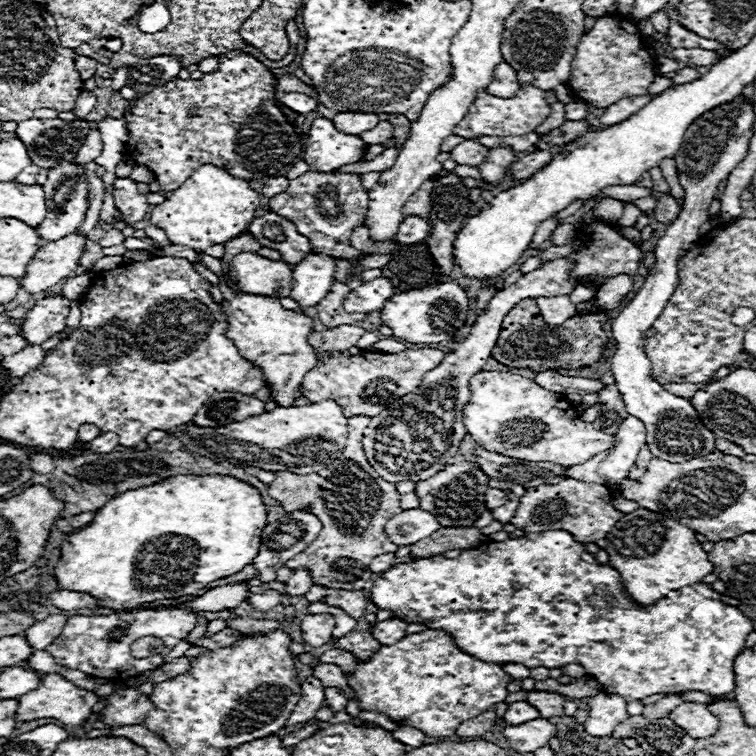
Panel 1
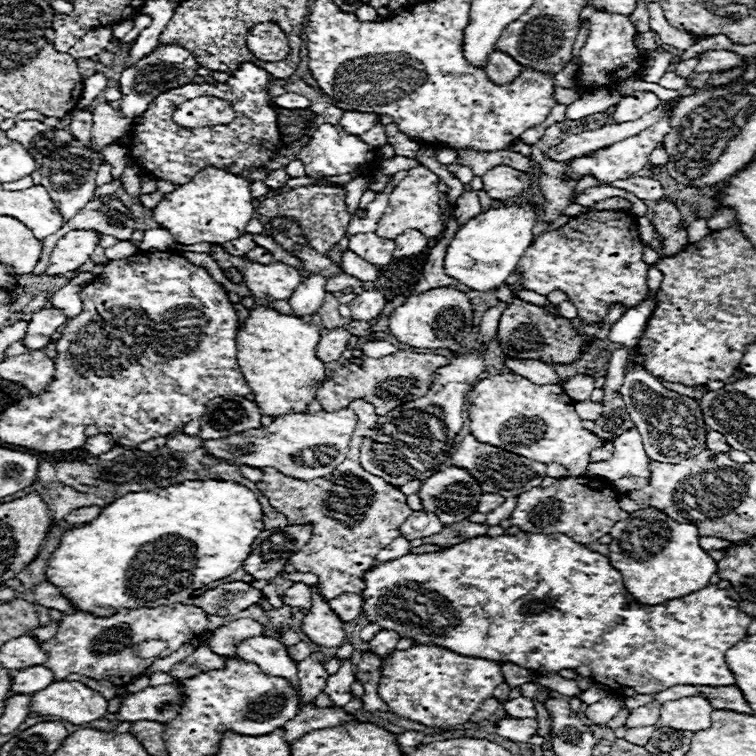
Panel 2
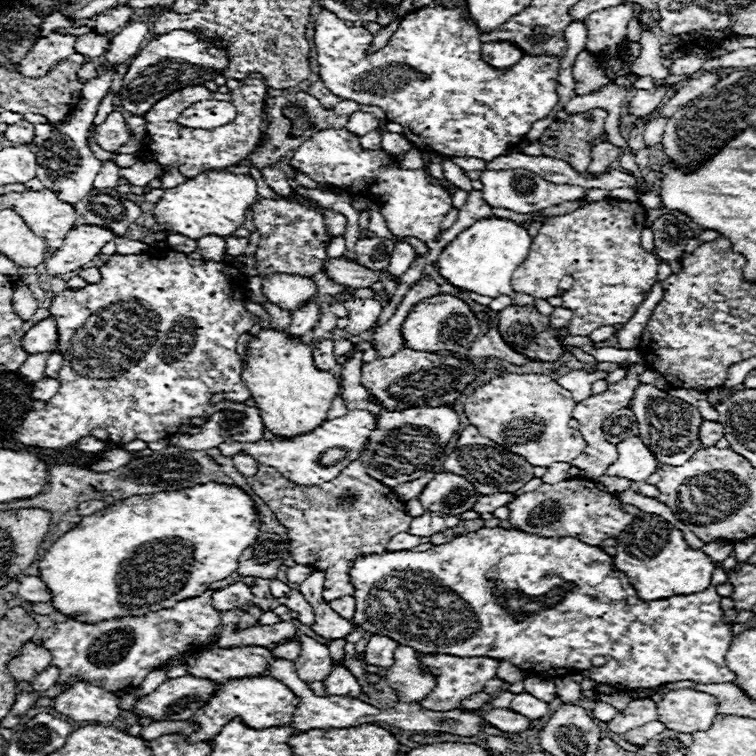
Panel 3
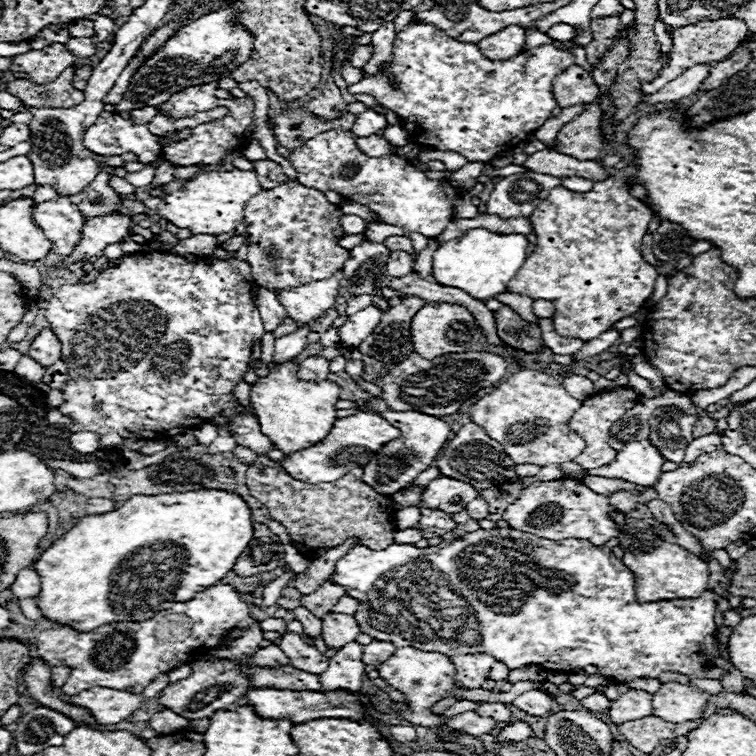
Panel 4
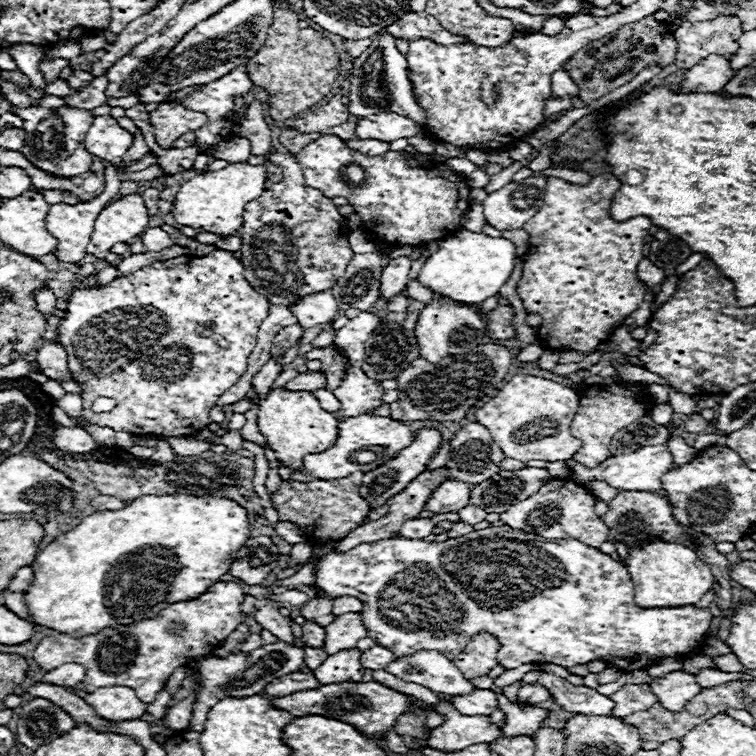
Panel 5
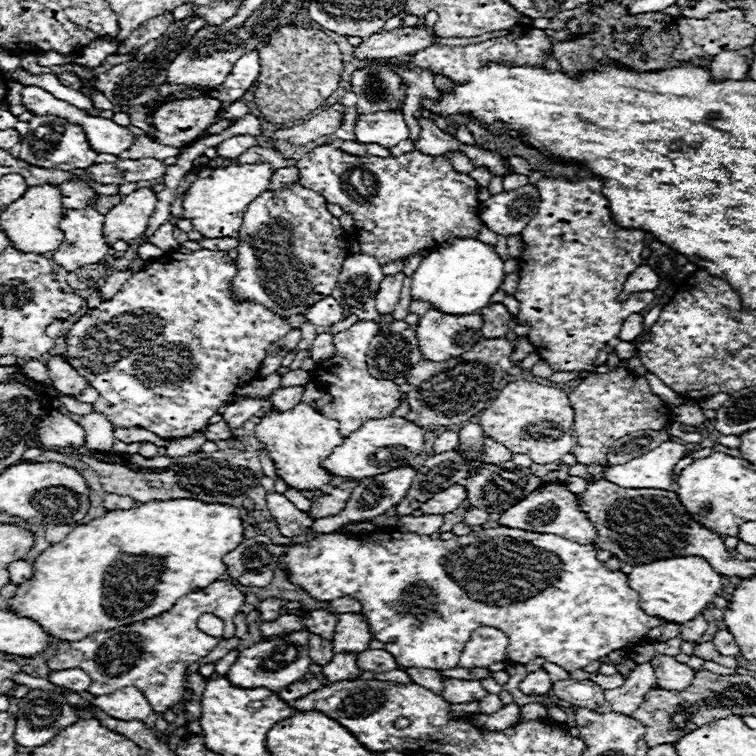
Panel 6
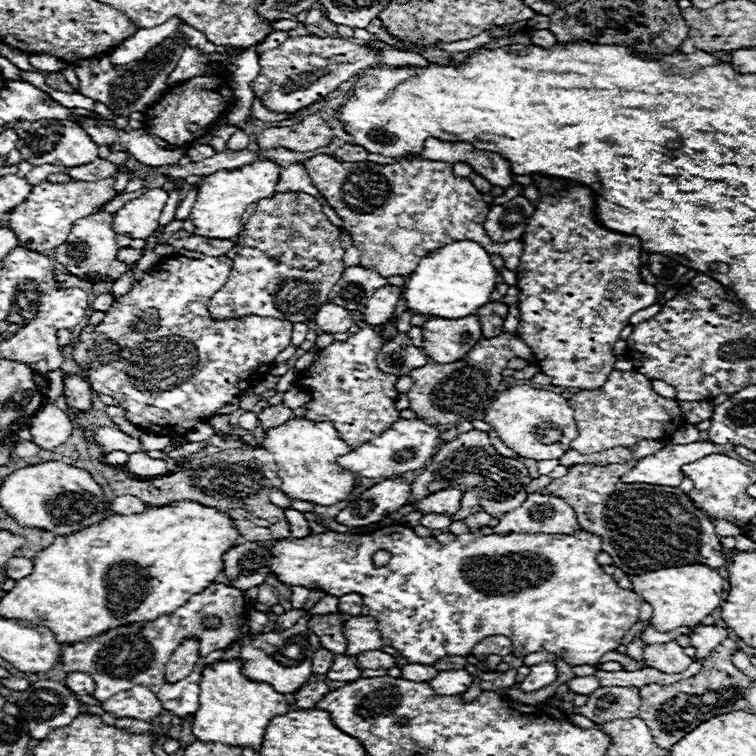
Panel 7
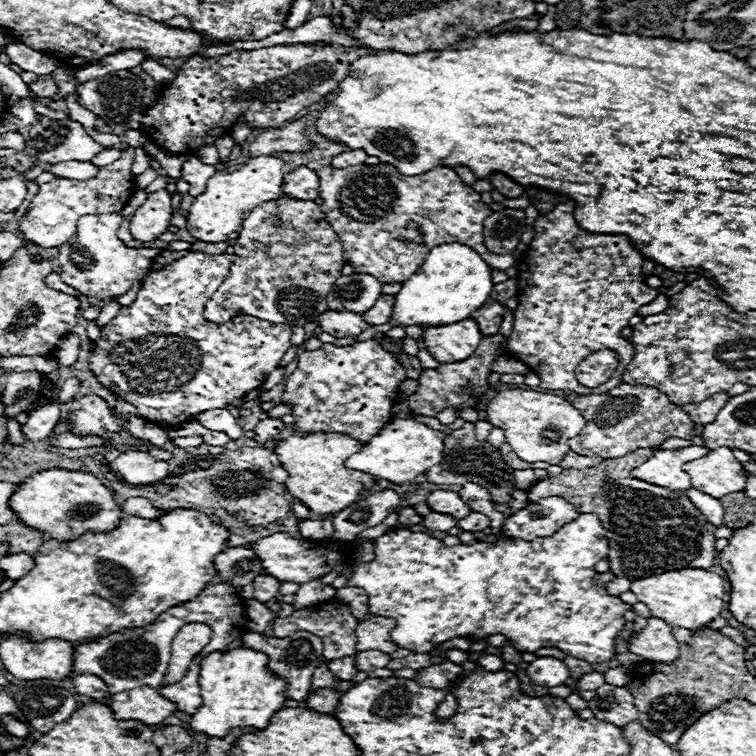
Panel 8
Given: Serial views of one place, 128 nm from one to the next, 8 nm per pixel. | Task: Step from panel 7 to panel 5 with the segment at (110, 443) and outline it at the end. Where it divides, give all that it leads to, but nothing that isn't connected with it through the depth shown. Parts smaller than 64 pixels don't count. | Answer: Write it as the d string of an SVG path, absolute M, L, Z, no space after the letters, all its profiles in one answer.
M66 394L62 400L56 402L60 408L64 408L64 412L70 416L70 418L80 418L80 422L86 422L82 418L82 398L78 394Z

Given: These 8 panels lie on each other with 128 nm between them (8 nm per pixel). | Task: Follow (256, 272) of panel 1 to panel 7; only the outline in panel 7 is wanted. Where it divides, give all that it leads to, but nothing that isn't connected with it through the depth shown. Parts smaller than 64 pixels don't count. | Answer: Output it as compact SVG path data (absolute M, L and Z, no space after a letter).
M326 302L318 312L314 322L328 334L336 334L336 332L348 332L354 326L352 314L346 308L340 308L332 302Z

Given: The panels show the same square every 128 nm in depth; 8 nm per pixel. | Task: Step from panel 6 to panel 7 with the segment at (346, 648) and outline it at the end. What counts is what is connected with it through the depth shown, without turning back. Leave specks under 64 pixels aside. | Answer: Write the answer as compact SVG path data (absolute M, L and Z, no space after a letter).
M356 616L346 620L344 636L348 640L346 654L358 656L360 652L380 650L384 646L378 624L372 616Z

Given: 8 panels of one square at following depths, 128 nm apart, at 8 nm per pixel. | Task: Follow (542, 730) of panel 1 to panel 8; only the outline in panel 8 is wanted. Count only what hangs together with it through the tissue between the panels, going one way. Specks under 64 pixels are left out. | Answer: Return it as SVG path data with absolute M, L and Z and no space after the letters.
M442 662L442 664L432 664L426 668L420 668L414 676L418 684L430 686L430 688L446 688L448 684L454 682L458 674L462 674L462 666L454 662Z

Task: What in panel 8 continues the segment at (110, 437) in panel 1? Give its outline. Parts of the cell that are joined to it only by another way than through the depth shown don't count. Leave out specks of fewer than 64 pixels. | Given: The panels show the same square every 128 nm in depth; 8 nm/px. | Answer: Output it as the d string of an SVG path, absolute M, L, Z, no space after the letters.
M46 404L28 414L26 424L22 424L22 432L28 440L34 442L46 440L52 434L52 428L56 426L58 418L60 418L60 408L56 404Z

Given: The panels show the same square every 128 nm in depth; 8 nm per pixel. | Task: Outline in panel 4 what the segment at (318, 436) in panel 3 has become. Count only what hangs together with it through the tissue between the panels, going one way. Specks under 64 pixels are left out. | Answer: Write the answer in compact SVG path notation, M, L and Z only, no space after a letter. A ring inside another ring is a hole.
M358 412L354 416L338 418L332 426L332 432L316 446L310 446L306 450L300 450L292 456L286 456L280 464L292 478L302 480L306 484L320 484L320 482L334 482L348 474L352 468L364 466L368 458L364 454L376 454L384 444L396 440L400 436L400 430L392 426L388 420L384 420L380 414L374 412ZM220 426L220 434L218 438L208 446L208 452L212 454L222 454L222 452L230 452L236 446L236 442L232 440L230 428L228 426ZM352 450L354 458L340 458L340 452Z

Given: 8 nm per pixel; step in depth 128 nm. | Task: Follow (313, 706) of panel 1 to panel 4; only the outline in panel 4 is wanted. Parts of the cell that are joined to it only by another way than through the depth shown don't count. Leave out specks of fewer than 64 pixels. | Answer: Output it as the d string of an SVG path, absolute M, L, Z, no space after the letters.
M286 630L282 634L278 646L286 652L286 656L290 658L290 664L294 668L304 668L304 672L322 674L328 666L328 658L324 654L320 654L316 648L304 644L300 634L294 634L290 630Z

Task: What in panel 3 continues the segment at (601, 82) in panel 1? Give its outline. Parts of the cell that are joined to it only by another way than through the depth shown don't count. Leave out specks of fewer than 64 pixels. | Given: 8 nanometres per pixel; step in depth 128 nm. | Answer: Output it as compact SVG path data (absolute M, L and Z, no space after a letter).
M624 2L618 8L604 8L600 12L592 12L588 20L584 20L588 30L586 48L596 56L610 54L618 56L618 46L626 40L626 28L632 18L632 4Z

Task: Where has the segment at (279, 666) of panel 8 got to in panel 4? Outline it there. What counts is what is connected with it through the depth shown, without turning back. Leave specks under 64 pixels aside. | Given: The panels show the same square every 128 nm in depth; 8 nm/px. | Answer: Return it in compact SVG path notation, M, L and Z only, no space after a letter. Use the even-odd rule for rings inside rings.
M272 644L272 646L260 648L258 652L254 652L254 656L248 658L248 664L252 668L276 668L276 666L290 664L290 660L276 644ZM204 656L200 660L194 660L194 662L190 662L192 674L186 680L168 684L162 690L162 696L158 698L158 702L188 720L208 718L208 716L212 716L212 712L216 708L228 708L228 706L240 702L244 698L244 692L248 692L248 688L252 688L248 674L244 674L240 670L238 662L240 660L216 660L214 656Z

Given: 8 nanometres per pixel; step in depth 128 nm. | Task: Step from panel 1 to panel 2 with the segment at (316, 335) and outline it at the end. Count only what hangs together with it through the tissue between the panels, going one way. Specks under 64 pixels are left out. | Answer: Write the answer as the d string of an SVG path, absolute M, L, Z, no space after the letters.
M336 328L336 330L322 330L322 338L318 342L316 354L324 364L336 362L342 354L342 350L346 348L348 340L352 334L348 334L344 328Z

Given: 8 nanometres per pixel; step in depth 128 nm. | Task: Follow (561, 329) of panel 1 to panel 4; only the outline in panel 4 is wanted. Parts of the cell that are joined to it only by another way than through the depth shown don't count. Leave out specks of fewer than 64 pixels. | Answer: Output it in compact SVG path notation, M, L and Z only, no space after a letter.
M508 306L498 308L494 316L496 316L498 336L506 346L526 350L526 352L538 352L538 348L542 346L540 328L530 326Z

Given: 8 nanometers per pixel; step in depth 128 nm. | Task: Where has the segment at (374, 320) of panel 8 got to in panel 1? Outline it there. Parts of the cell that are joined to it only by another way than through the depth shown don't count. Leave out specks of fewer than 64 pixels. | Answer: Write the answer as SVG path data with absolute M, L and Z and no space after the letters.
M410 216L400 224L400 232L396 232L396 242L400 246L418 244L426 240L430 234L430 224L418 216Z

